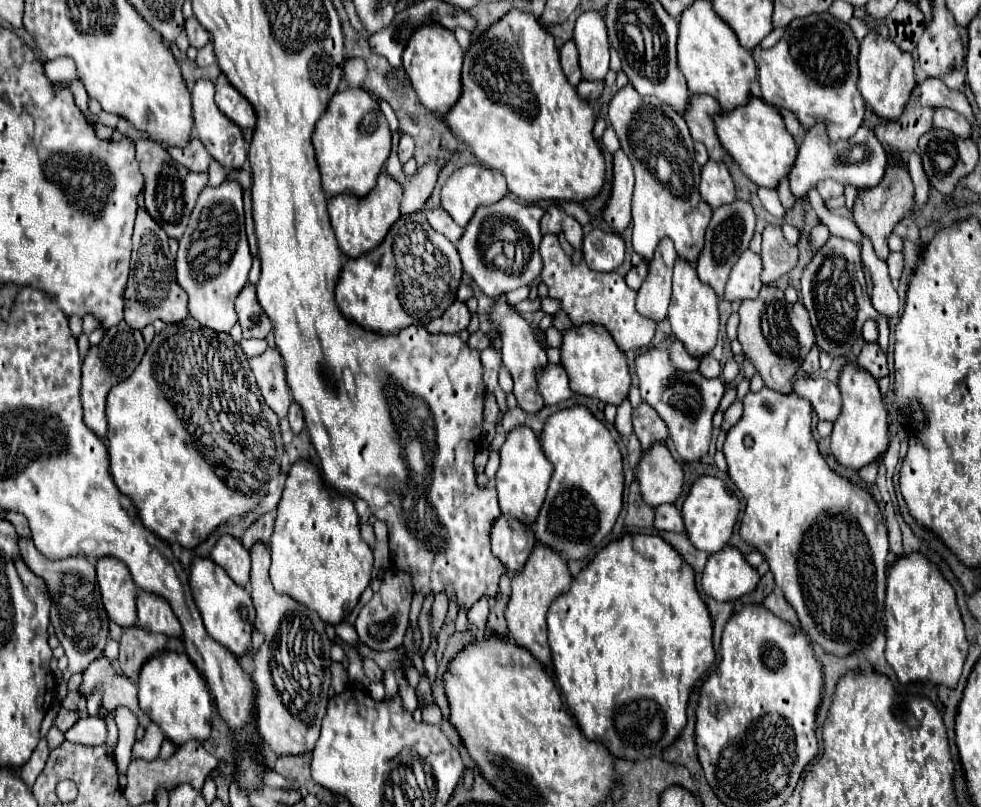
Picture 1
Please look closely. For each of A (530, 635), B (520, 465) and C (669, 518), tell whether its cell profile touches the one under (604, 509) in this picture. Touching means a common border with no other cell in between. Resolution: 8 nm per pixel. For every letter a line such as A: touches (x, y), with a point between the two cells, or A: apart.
A: touches (551, 548)
B: touches (550, 478)
C: apart

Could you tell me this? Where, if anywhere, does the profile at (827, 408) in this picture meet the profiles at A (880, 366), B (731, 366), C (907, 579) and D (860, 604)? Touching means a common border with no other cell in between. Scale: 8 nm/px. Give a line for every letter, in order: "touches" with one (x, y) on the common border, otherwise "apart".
A: apart
B: apart
C: apart
D: touches (804, 398)

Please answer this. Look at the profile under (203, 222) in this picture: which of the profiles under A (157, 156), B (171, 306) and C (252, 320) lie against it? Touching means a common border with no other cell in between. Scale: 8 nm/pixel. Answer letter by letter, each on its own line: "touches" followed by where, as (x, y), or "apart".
A: touches (191, 212)
B: touches (181, 286)
C: touches (234, 303)

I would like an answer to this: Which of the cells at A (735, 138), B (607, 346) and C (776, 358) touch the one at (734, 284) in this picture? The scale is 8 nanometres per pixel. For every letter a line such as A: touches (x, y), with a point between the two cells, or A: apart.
A: apart
B: apart
C: touches (754, 297)

